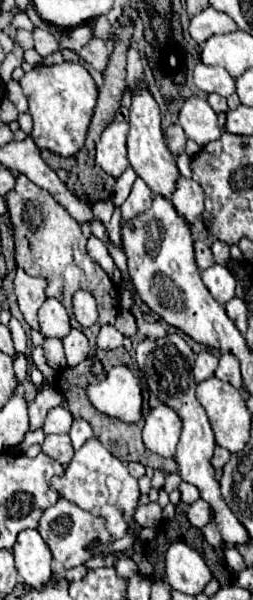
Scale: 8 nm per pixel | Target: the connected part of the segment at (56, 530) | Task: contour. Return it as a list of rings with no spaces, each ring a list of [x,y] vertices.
[[[59,498],[57,504],[49,506],[49,508],[43,512],[37,530],[39,530],[41,538],[45,540],[45,544],[49,546],[53,558],[55,558],[61,566],[65,566],[65,568],[75,568],[75,566],[79,566],[79,564],[85,564],[89,558],[93,558],[93,556],[89,554],[87,546],[89,546],[95,538],[99,538],[99,540],[103,542],[105,550],[109,550],[109,552],[127,550],[127,548],[133,544],[133,540],[135,540],[133,534],[127,532],[121,540],[115,540],[115,542],[113,542],[111,536],[109,536],[109,532],[105,530],[103,518],[97,518],[97,516],[85,512],[85,510],[81,510],[79,506],[75,506],[75,504],[67,502],[67,500],[63,500],[63,498]]]

